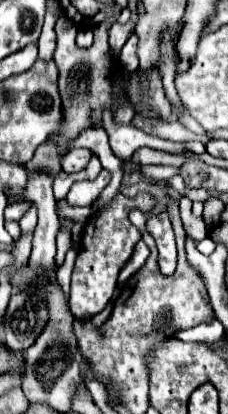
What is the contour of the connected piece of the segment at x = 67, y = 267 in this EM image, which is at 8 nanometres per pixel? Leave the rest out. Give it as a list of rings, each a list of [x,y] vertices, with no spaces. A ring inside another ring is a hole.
[[[72,244],[65,256],[64,263],[61,265],[61,267],[59,267],[57,271],[57,280],[61,286],[62,291],[64,292],[67,301],[69,300],[70,296],[71,275],[74,268],[76,257],[77,252]]]

